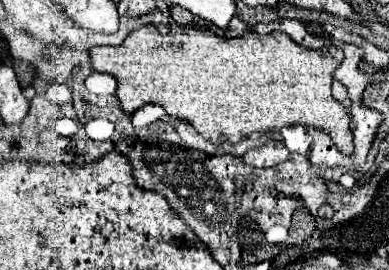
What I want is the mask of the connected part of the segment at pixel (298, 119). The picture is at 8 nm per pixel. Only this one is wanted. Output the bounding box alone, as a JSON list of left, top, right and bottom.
[91,25,353,155]

